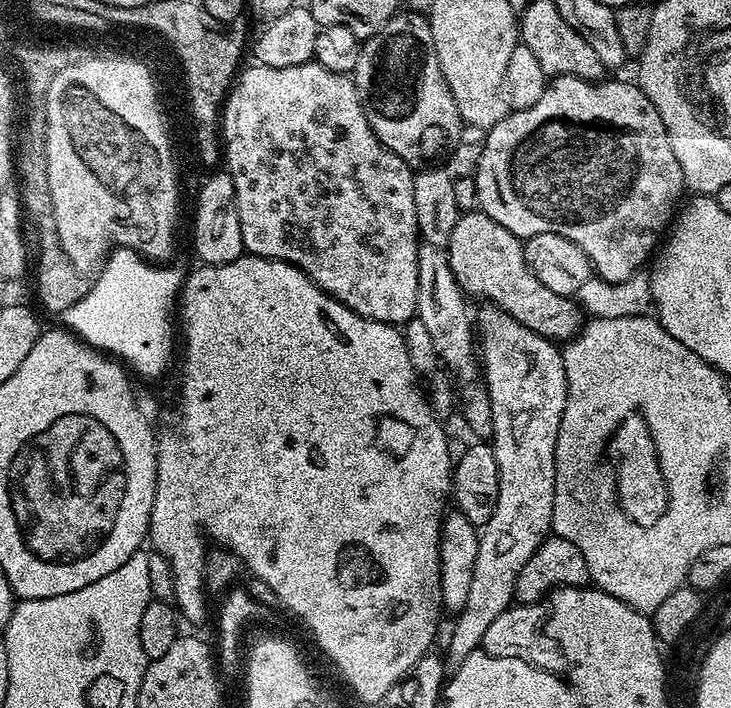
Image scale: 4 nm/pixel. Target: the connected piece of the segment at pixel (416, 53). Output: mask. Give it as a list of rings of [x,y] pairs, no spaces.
[[[401,11],[380,32],[367,37],[360,46],[354,79],[366,122],[380,142],[409,166],[427,165],[458,142],[462,121],[438,66],[427,15]]]

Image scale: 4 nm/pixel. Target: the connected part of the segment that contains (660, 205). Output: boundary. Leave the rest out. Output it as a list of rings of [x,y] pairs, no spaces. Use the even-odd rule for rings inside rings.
[[[558,76],[549,79],[548,89],[544,91],[542,98],[538,98],[538,102],[534,102],[534,106],[517,112],[509,111],[508,115],[502,118],[502,122],[487,129],[487,133],[486,150],[482,150],[482,158],[478,162],[475,175],[476,202],[479,211],[485,212],[490,218],[494,218],[494,222],[498,222],[498,226],[506,226],[506,230],[521,238],[534,234],[562,234],[562,238],[570,238],[570,242],[582,246],[586,258],[592,263],[593,273],[606,283],[626,283],[641,271],[640,267],[644,263],[645,265],[649,263],[650,257],[657,251],[662,237],[669,231],[677,215],[678,205],[681,203],[680,195],[686,192],[686,185],[682,166],[678,166],[678,158],[674,158],[674,150],[666,134],[666,126],[662,126],[662,118],[658,118],[658,110],[654,110],[654,102],[646,98],[639,83],[627,84],[624,80],[611,80],[611,78],[593,82],[573,76]]]

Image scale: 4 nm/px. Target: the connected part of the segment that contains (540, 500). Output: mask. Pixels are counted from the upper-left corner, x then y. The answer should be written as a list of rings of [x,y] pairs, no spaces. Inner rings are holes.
[[[484,306],[480,313],[475,313],[474,324],[478,336],[484,339],[482,344],[482,376],[486,381],[490,410],[492,411],[492,435],[490,443],[492,453],[498,462],[498,506],[490,522],[479,533],[478,558],[474,558],[474,578],[470,582],[470,594],[466,597],[466,606],[455,617],[456,625],[452,628],[452,637],[448,640],[446,664],[455,670],[480,648],[486,630],[493,624],[498,614],[505,612],[514,603],[514,586],[518,574],[530,554],[538,550],[543,540],[552,532],[552,515],[554,514],[554,462],[556,461],[556,443],[558,426],[566,410],[566,366],[564,353],[553,341],[538,335],[534,330],[522,326],[510,314],[500,308]]]

